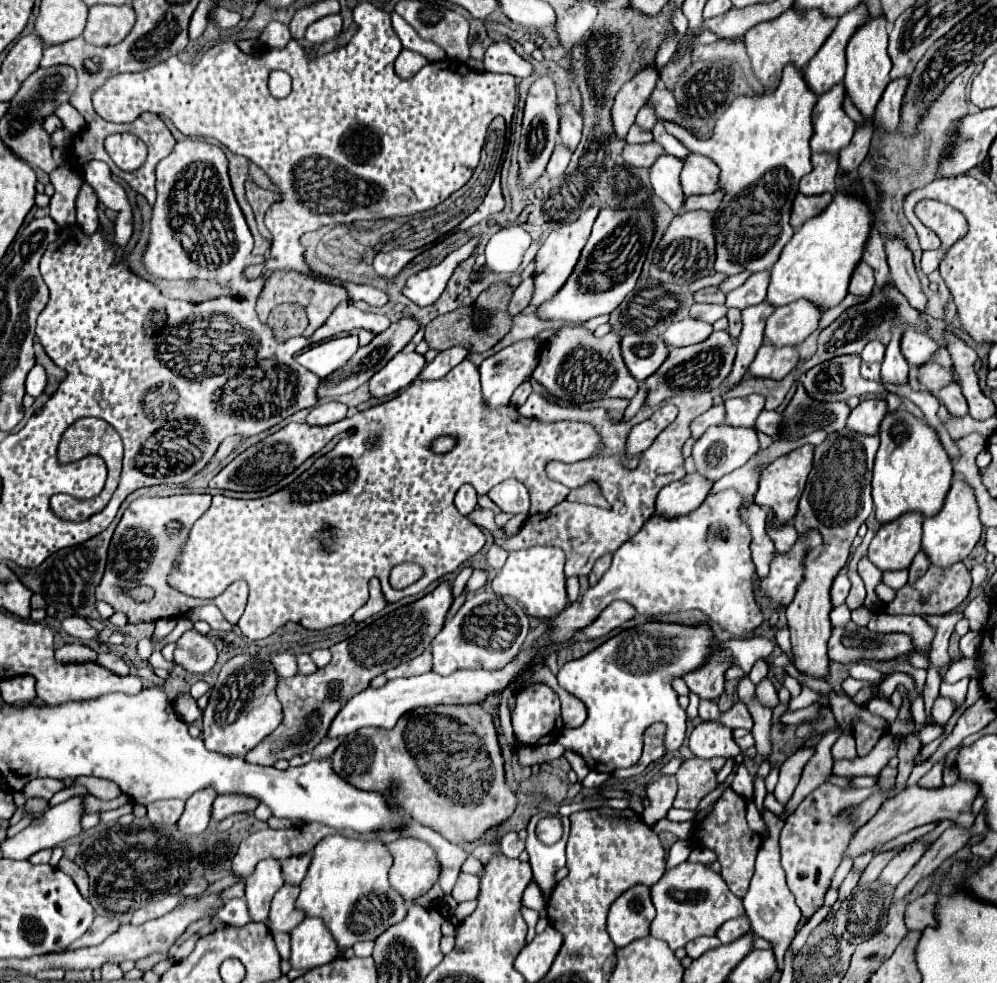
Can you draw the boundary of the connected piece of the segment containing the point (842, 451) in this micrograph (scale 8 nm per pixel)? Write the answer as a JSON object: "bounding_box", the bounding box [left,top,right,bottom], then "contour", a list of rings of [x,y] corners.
{"bounding_box":[787,429,879,681],"contour":[[[849,429],[831,433],[821,445],[815,447],[815,463],[809,473],[807,487],[801,495],[799,511],[793,519],[797,533],[803,533],[803,529],[819,529],[823,533],[823,545],[819,549],[813,549],[811,557],[807,557],[807,573],[803,585],[799,585],[799,593],[787,607],[795,667],[805,675],[823,681],[829,675],[829,655],[827,655],[827,641],[831,637],[829,587],[835,575],[849,559],[849,549],[857,535],[859,525],[865,523],[865,519],[873,511],[871,469],[877,447],[879,447],[879,435],[863,437],[859,433],[851,433]]]}

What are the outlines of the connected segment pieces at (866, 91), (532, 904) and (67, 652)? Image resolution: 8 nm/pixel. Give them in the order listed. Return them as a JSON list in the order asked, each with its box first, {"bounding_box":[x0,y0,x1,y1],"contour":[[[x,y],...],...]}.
[{"bounding_box":[845,15,891,117],"contour":[[[885,15],[869,17],[849,39],[847,43],[847,75],[845,75],[845,89],[851,95],[855,107],[865,115],[873,117],[877,101],[881,99],[887,83],[889,83],[891,59],[887,55],[887,19]]]},{"bounding_box":[523,885,545,911],"contour":[[[537,885],[527,887],[527,891],[523,893],[523,905],[533,909],[533,911],[541,911],[545,907],[545,899],[543,899],[541,889]]]},{"bounding_box":[55,643,97,663],"contour":[[[69,643],[55,651],[55,659],[59,663],[95,663],[97,653],[81,643]]]}]

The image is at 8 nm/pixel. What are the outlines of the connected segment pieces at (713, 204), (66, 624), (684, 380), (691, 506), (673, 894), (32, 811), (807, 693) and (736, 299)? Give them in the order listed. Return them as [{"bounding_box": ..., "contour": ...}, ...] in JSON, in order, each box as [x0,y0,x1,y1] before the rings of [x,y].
[{"bounding_box":[683,191,721,211],"contour":[[[715,191],[711,195],[691,195],[691,197],[685,197],[685,203],[683,203],[683,211],[689,211],[689,209],[705,209],[705,211],[715,211],[719,207],[719,201],[721,201],[721,193]]]},{"bounding_box":[61,615,97,641],"contour":[[[71,615],[71,617],[65,617],[61,621],[61,629],[65,633],[69,633],[71,637],[75,639],[83,639],[83,641],[89,641],[97,635],[97,631],[93,627],[87,625],[87,621],[83,617],[77,617],[77,615]]]},{"bounding_box":[645,331,737,407],"contour":[[[713,331],[705,341],[697,345],[673,349],[663,361],[663,365],[645,379],[647,385],[645,407],[657,407],[659,403],[663,403],[663,399],[675,395],[697,395],[697,393],[707,393],[717,389],[731,373],[735,353],[737,353],[735,339],[727,331]]]},{"bounding_box":[653,473,713,519],"contour":[[[697,473],[685,475],[683,479],[659,491],[653,515],[675,519],[675,517],[693,513],[701,505],[701,501],[707,497],[711,485],[713,485],[711,481],[703,481],[703,477],[697,477]]]},{"bounding_box":[651,863,745,951],"contour":[[[681,863],[667,871],[659,883],[651,887],[651,899],[657,909],[657,917],[651,923],[651,935],[663,939],[675,951],[685,947],[691,939],[701,935],[715,935],[715,931],[727,921],[745,915],[743,901],[727,889],[721,875],[713,873],[701,863]]]},{"bounding_box":[23,799,47,815],"contour":[[[29,799],[23,809],[25,809],[27,815],[39,815],[39,813],[43,813],[47,809],[47,803],[43,799]]]},{"bounding_box":[787,687,827,711],"contour":[[[803,687],[801,695],[799,695],[797,699],[791,699],[791,703],[789,703],[787,709],[790,711],[797,711],[797,709],[801,709],[801,707],[807,707],[807,705],[815,703],[815,701],[819,701],[823,707],[827,707],[827,701],[825,701],[821,695],[817,695],[817,693],[811,691],[809,687]]]},{"bounding_box":[725,271,769,309],"contour":[[[769,271],[767,273],[753,273],[741,287],[727,293],[725,307],[727,309],[731,309],[731,307],[747,309],[751,305],[759,305],[761,301],[765,301],[767,281],[769,281]]]}]

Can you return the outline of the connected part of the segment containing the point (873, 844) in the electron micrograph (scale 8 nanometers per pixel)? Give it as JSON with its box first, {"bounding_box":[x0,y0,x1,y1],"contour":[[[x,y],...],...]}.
{"bounding_box":[843,781,977,859],"contour":[[[957,781],[955,785],[941,787],[941,789],[923,789],[919,785],[907,787],[899,795],[889,797],[881,805],[881,809],[853,835],[853,841],[849,843],[849,847],[843,853],[843,859],[845,857],[857,859],[859,855],[863,855],[867,851],[875,851],[877,847],[885,845],[887,841],[895,839],[901,833],[907,833],[919,825],[941,821],[941,819],[953,819],[953,821],[957,821],[959,827],[971,831],[971,827],[975,823],[975,817],[971,813],[971,803],[975,797],[977,797],[977,787],[973,783],[965,783],[965,781]]]}

